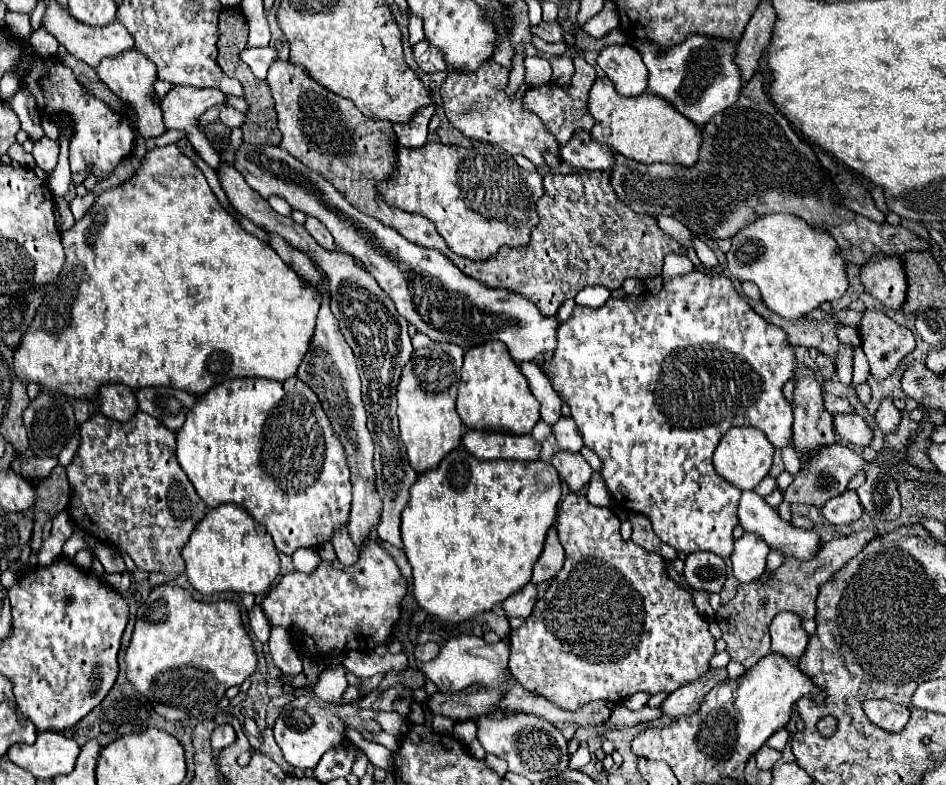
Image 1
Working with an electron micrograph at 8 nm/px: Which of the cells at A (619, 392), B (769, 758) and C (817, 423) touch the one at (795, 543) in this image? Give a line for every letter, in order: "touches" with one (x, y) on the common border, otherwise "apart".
A: touches (737, 507)
B: apart
C: apart

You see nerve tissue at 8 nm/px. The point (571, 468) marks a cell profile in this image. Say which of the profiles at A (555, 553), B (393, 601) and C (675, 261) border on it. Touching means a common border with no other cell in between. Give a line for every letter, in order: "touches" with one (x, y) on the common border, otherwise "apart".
A: apart
B: apart
C: apart

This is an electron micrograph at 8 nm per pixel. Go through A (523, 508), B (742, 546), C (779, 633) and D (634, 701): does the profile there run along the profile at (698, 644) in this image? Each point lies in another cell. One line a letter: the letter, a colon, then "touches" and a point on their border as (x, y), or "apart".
A: touches (557, 513)
B: apart
C: apart
D: touches (637, 692)

